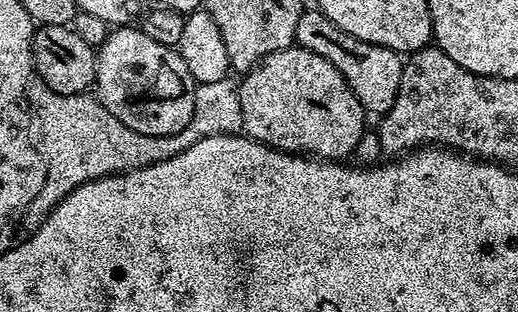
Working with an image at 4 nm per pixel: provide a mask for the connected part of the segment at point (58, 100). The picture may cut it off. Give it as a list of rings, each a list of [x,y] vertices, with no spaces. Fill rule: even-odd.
[[[229,76],[216,79],[216,83],[198,85],[194,91],[194,110],[192,119],[184,127],[184,131],[173,133],[167,137],[156,135],[140,135],[110,114],[99,103],[97,96],[85,92],[60,95],[52,91],[39,79],[29,84],[29,101],[34,104],[35,116],[38,117],[39,148],[49,160],[47,181],[36,199],[28,203],[25,224],[37,227],[59,203],[76,187],[88,183],[92,179],[107,177],[113,173],[127,173],[129,169],[148,167],[152,163],[160,163],[204,139],[208,135],[221,133],[237,133],[242,129],[240,115],[240,95],[238,81]]]

